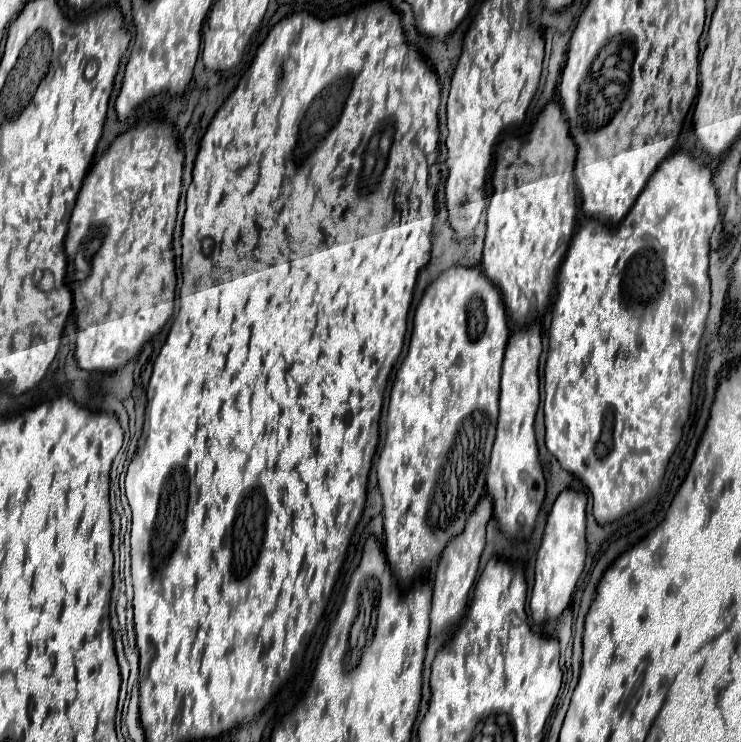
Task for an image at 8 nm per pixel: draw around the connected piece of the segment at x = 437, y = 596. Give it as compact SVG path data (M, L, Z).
M484 497L478 503L472 517L468 519L464 531L456 535L456 539L452 539L448 547L444 549L444 555L436 569L434 599L432 599L432 613L430 613L430 635L440 635L444 629L454 627L458 625L458 621L462 621L466 613L466 605L468 605L468 595L470 595L470 589L478 573L478 563L480 563L482 549L484 549L484 541L486 541L486 525L490 517L492 517L492 501Z

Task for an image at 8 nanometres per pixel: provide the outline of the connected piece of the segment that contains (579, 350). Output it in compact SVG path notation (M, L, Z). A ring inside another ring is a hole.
M674 153L666 157L650 181L646 183L644 191L636 199L632 211L626 215L626 219L616 229L606 229L594 221L588 221L572 239L570 249L566 253L566 259L562 263L560 275L558 275L558 295L552 309L552 325L550 325L550 351L546 359L546 403L544 403L544 415L546 415L546 447L548 451L560 461L562 469L582 479L582 483L592 491L594 499L594 519L598 525L612 523L626 513L634 511L642 503L650 501L656 491L660 491L662 477L668 467L668 455L672 455L672 447L676 447L676 439L682 435L682 427L690 413L692 403L692 381L694 381L694 369L698 361L698 349L700 339L706 327L706 317L710 309L710 279L708 279L708 253L710 253L710 235L714 231L714 225L720 219L718 209L718 197L716 187L712 183L712 171L702 163L700 157L692 157L688 153ZM606 421L612 421L612 427L604 427ZM606 433L612 437L612 449L596 449L598 441Z

